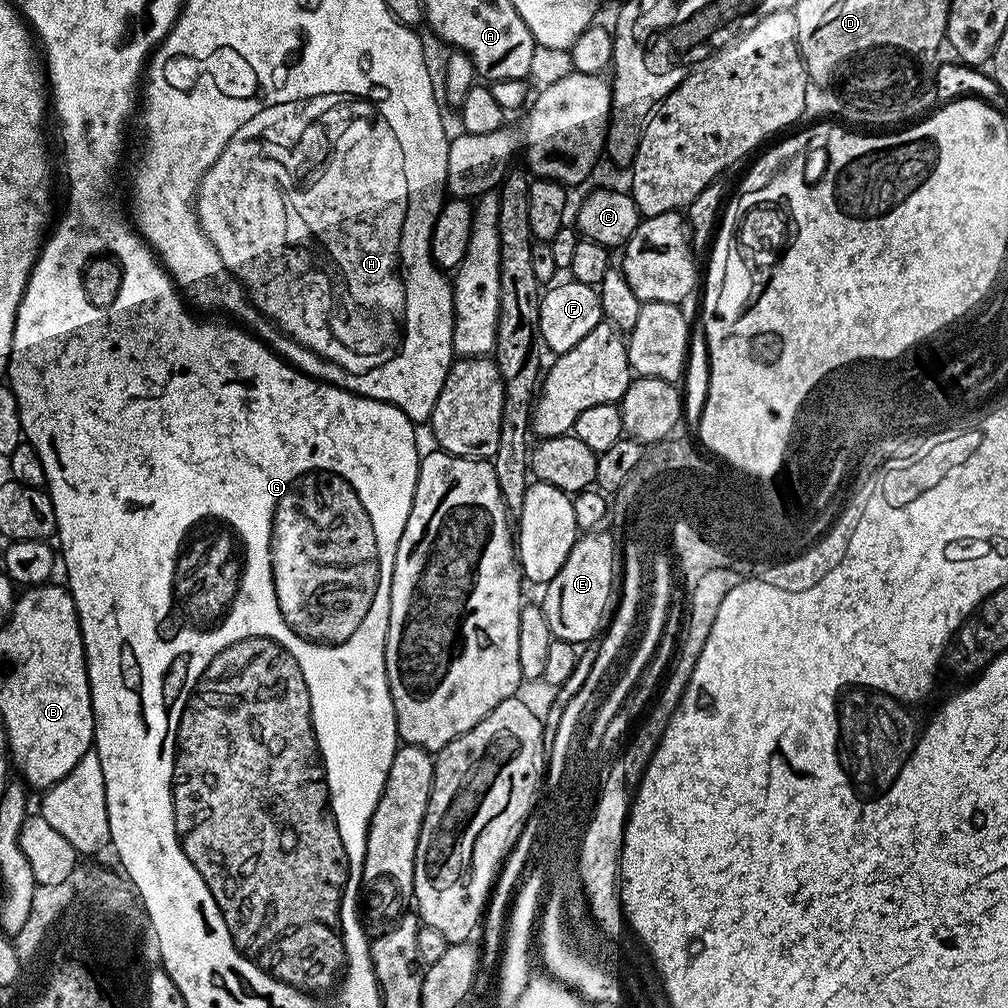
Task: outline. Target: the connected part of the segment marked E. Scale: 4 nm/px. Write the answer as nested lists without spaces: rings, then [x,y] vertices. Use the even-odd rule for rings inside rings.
[[[593,530],[576,539],[562,570],[543,589],[546,622],[550,622],[550,630],[557,640],[583,646],[596,631],[601,631],[604,611],[612,600],[612,579],[618,576],[618,548],[616,552],[611,534],[604,531]]]

